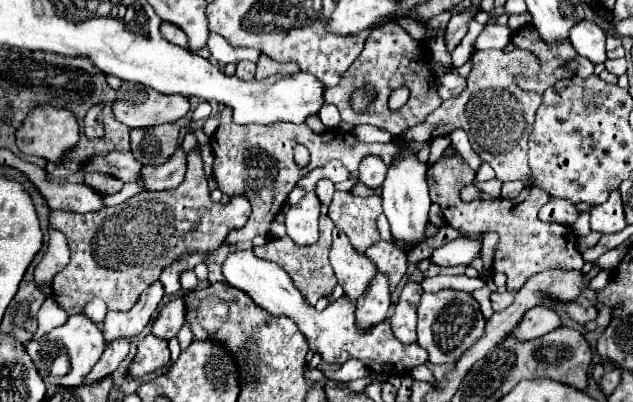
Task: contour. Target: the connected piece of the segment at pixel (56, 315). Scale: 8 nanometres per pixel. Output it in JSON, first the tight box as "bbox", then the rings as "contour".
{"bbox":[33,298,67,338],"contour":[[[47,298],[43,302],[43,306],[39,308],[39,314],[37,314],[37,320],[39,320],[39,328],[35,332],[33,338],[39,338],[43,334],[47,334],[49,330],[57,328],[57,326],[63,326],[67,322],[67,312],[55,302],[55,298]]]}

